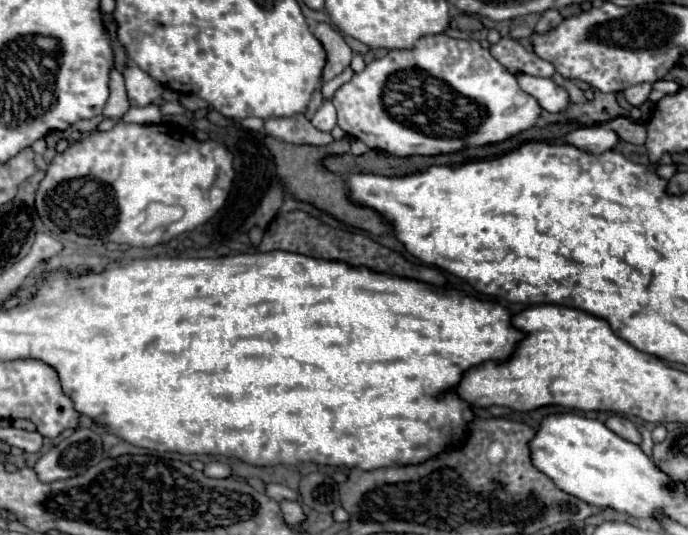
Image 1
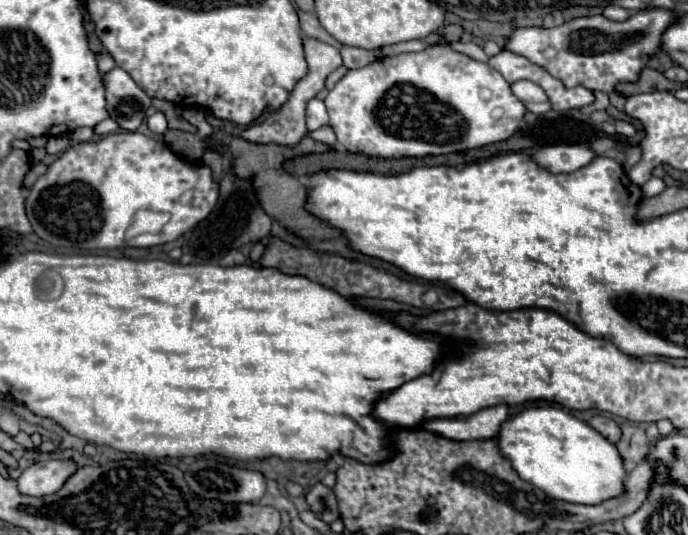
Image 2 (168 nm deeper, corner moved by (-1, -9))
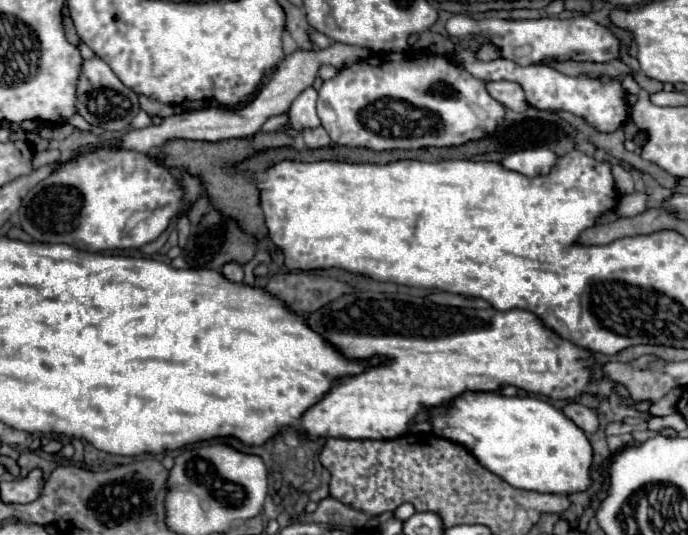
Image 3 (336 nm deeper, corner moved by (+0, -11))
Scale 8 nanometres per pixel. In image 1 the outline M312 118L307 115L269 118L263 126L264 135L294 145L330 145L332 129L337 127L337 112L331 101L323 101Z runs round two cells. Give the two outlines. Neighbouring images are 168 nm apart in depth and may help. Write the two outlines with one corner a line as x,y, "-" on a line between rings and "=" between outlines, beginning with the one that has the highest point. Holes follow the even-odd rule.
323,101
318,112
313,115
311,125
323,131
323,133
331,133
334,127
337,127
337,112
331,101
=
307,115
269,118
263,126
264,135
294,145
330,145
334,142
331,133
323,133
311,125

